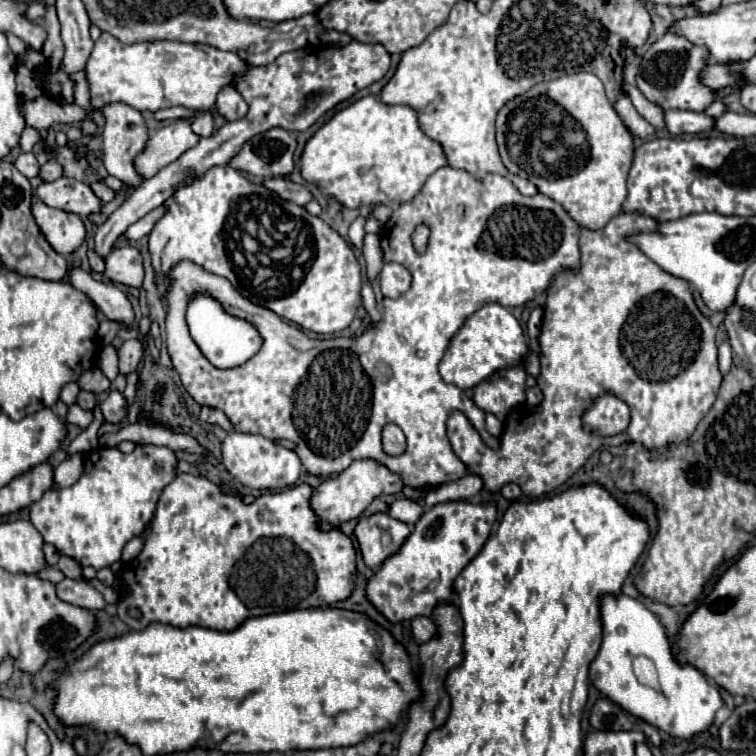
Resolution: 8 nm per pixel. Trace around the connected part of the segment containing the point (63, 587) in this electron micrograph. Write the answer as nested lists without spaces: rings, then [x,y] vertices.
[[[64,579],[56,585],[56,593],[62,601],[68,601],[72,605],[84,607],[84,609],[104,609],[106,601],[102,597],[100,591],[96,591],[92,585],[88,585],[86,581],[74,581],[74,579]]]

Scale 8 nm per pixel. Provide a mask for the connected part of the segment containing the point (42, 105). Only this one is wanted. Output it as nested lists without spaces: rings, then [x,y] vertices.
[[[38,97],[22,103],[22,113],[26,123],[34,129],[48,129],[50,125],[58,125],[58,123],[78,125],[86,117],[86,111],[80,109],[78,105],[56,103],[46,97]]]

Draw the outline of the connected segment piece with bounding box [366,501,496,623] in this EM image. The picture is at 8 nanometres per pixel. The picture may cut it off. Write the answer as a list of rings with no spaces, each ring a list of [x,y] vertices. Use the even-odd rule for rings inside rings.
[[[446,501],[434,505],[414,525],[414,531],[400,547],[400,551],[386,559],[386,563],[368,581],[366,595],[370,603],[392,623],[414,619],[416,615],[430,617],[432,607],[450,599],[454,579],[484,547],[494,521],[494,501],[480,505],[470,501]]]

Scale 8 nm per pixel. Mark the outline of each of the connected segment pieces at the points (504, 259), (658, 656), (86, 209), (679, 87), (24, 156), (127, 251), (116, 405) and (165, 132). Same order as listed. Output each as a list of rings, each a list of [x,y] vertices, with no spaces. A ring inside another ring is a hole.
[[[442,167],[424,183],[422,191],[412,201],[398,205],[392,217],[380,229],[384,261],[400,263],[412,275],[412,287],[402,297],[384,299],[382,323],[370,325],[360,337],[310,339],[298,327],[284,323],[274,311],[250,303],[250,299],[238,295],[228,279],[222,279],[220,275],[214,275],[184,259],[168,271],[170,287],[162,295],[162,303],[166,307],[168,355],[182,379],[184,389],[196,403],[224,411],[236,431],[260,433],[268,439],[294,441],[298,445],[296,453],[308,473],[330,477],[348,469],[356,459],[376,459],[392,473],[398,473],[405,486],[432,489],[468,475],[468,467],[454,455],[446,435],[446,419],[452,411],[462,411],[492,449],[500,445],[498,439],[492,437],[484,427],[486,413],[480,407],[474,407],[474,401],[462,389],[444,383],[438,373],[438,363],[450,339],[480,307],[488,303],[502,303],[504,307],[524,305],[526,301],[532,301],[544,293],[552,285],[554,275],[562,271],[578,271],[578,235],[580,225],[554,199],[542,193],[526,197],[510,183],[510,179],[502,175],[488,173],[484,179],[476,179],[468,171]],[[422,223],[428,225],[430,237],[426,251],[418,253],[412,245],[412,233]],[[198,291],[208,291],[222,301],[228,313],[256,325],[264,343],[250,361],[234,369],[216,369],[196,347],[186,325],[186,305],[188,299]],[[386,423],[396,423],[406,435],[408,449],[400,457],[390,457],[382,449],[380,437]]]
[[[606,595],[602,597],[602,625],[604,637],[596,659],[590,663],[590,681],[592,685],[608,699],[618,703],[626,713],[654,725],[656,729],[680,737],[690,739],[696,733],[706,731],[716,711],[724,705],[720,691],[716,685],[708,683],[704,673],[690,665],[680,665],[670,649],[670,639],[666,635],[660,619],[644,607],[642,601],[626,597],[626,595]],[[634,657],[648,657],[654,661],[660,677],[660,691],[644,687],[636,681],[632,673]]]
[[[60,177],[52,183],[42,183],[36,189],[36,197],[50,207],[58,207],[80,217],[88,217],[102,209],[102,201],[94,195],[88,183],[68,177]]]
[[[668,31],[660,39],[656,39],[646,51],[642,51],[640,71],[636,75],[638,89],[648,101],[660,105],[666,111],[668,109],[704,111],[710,107],[712,101],[722,97],[720,91],[710,89],[702,83],[702,71],[706,67],[708,67],[706,47],[694,47],[694,43],[682,39],[682,35],[670,35]]]
[[[20,153],[14,165],[16,165],[16,169],[18,169],[22,175],[26,175],[28,179],[30,179],[30,177],[38,177],[40,165],[38,165],[34,153]]]
[[[126,245],[120,249],[112,249],[110,255],[104,259],[104,279],[110,279],[112,283],[122,283],[128,287],[142,287],[144,279],[144,267],[142,267],[142,257],[138,249]]]
[[[110,391],[110,395],[100,403],[100,409],[104,413],[104,419],[110,423],[120,423],[128,413],[126,399],[120,391]],[[122,407],[124,407],[124,411],[122,411]]]
[[[188,119],[174,121],[160,131],[150,133],[146,147],[134,157],[134,169],[142,179],[150,179],[198,141],[200,137],[192,133]]]

